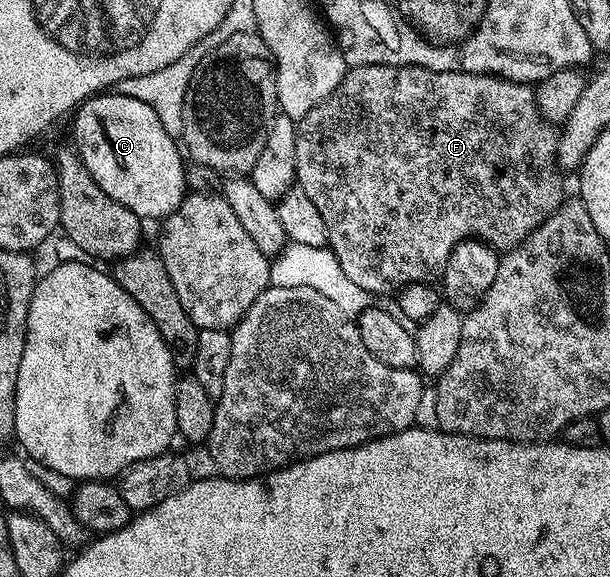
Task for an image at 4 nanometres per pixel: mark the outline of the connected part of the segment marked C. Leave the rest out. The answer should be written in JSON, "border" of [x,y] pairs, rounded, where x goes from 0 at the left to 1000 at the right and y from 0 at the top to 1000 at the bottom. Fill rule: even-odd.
{"border":[[[161,163],[131,182],[116,206],[123,262],[175,343],[189,343],[189,350],[239,383],[262,383],[295,357],[307,338],[302,315],[307,284],[302,276],[297,279],[300,263],[292,244],[267,225],[261,198],[241,177]]]}

